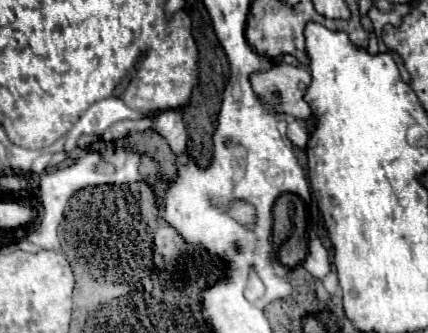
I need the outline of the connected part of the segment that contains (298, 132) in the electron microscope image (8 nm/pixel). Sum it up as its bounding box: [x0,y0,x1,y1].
[286,121,308,149]

